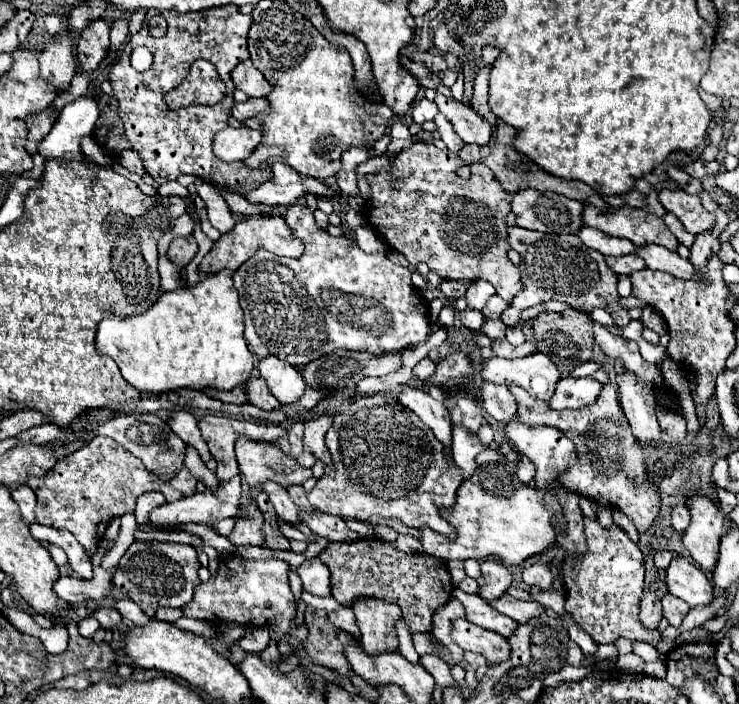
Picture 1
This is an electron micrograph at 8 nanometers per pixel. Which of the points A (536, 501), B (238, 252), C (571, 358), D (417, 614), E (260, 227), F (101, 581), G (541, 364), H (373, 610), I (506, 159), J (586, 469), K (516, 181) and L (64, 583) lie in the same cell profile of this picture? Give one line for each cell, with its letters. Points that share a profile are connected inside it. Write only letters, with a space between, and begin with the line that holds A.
A
B E
C
D
F L
G
H
I K
J

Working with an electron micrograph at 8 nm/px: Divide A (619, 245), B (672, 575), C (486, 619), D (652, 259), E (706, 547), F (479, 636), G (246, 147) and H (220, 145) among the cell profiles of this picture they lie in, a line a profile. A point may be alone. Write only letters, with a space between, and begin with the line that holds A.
A
B
C
D
E
F
G H

